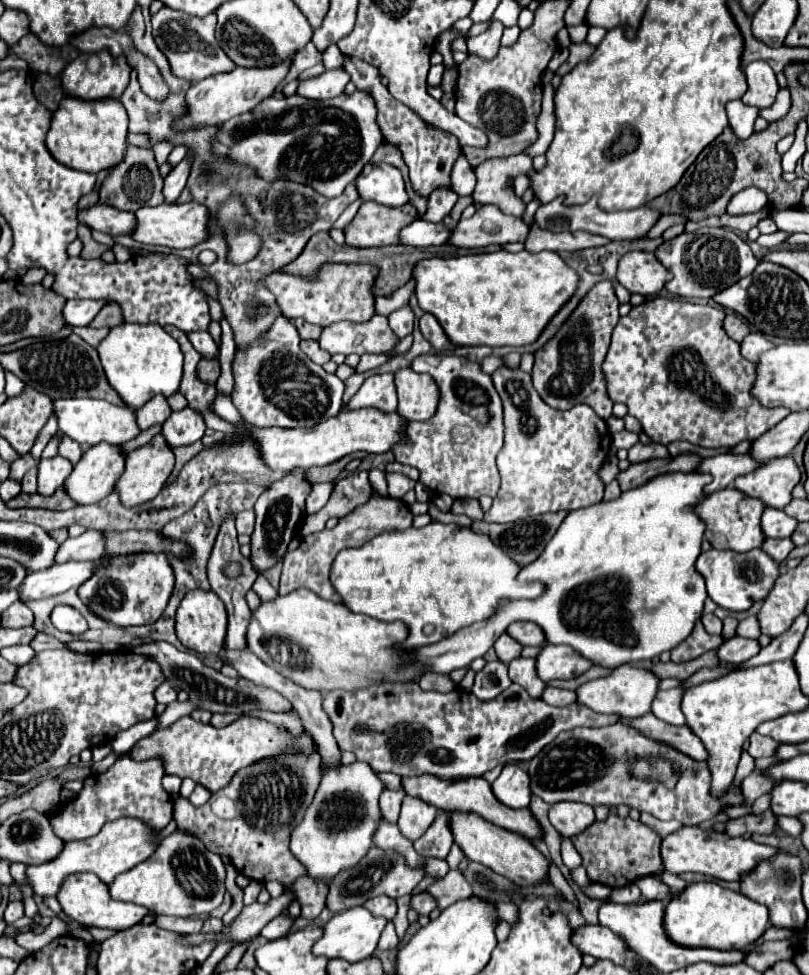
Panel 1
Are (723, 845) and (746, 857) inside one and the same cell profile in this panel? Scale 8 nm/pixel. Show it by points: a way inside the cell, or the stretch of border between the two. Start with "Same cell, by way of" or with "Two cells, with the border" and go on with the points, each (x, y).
Same cell, by way of (733, 850)

